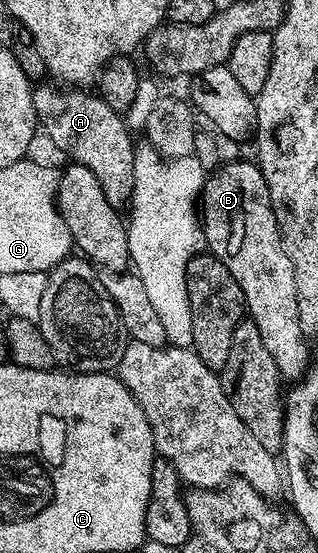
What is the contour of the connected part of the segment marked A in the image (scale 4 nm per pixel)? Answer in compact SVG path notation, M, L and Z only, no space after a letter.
M40 83L32 89L35 117L42 131L44 128L55 145L70 152L74 163L89 166L101 183L110 205L117 209L126 207L132 199L137 170L137 146L131 138L133 134L126 119L104 102L98 93L75 86L59 90L58 85L47 83Z

